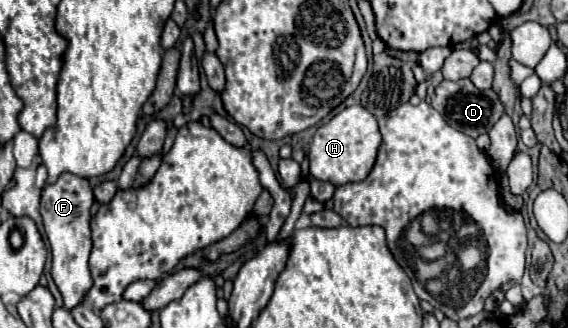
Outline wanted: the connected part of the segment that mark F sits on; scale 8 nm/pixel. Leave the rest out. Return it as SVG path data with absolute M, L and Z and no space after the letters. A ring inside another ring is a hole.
M63 173L53 185L45 185L41 193L41 217L53 255L51 277L63 295L67 311L83 303L83 297L89 293L89 287L93 285L89 273L91 205L93 205L93 191L89 187L89 181L71 173Z

